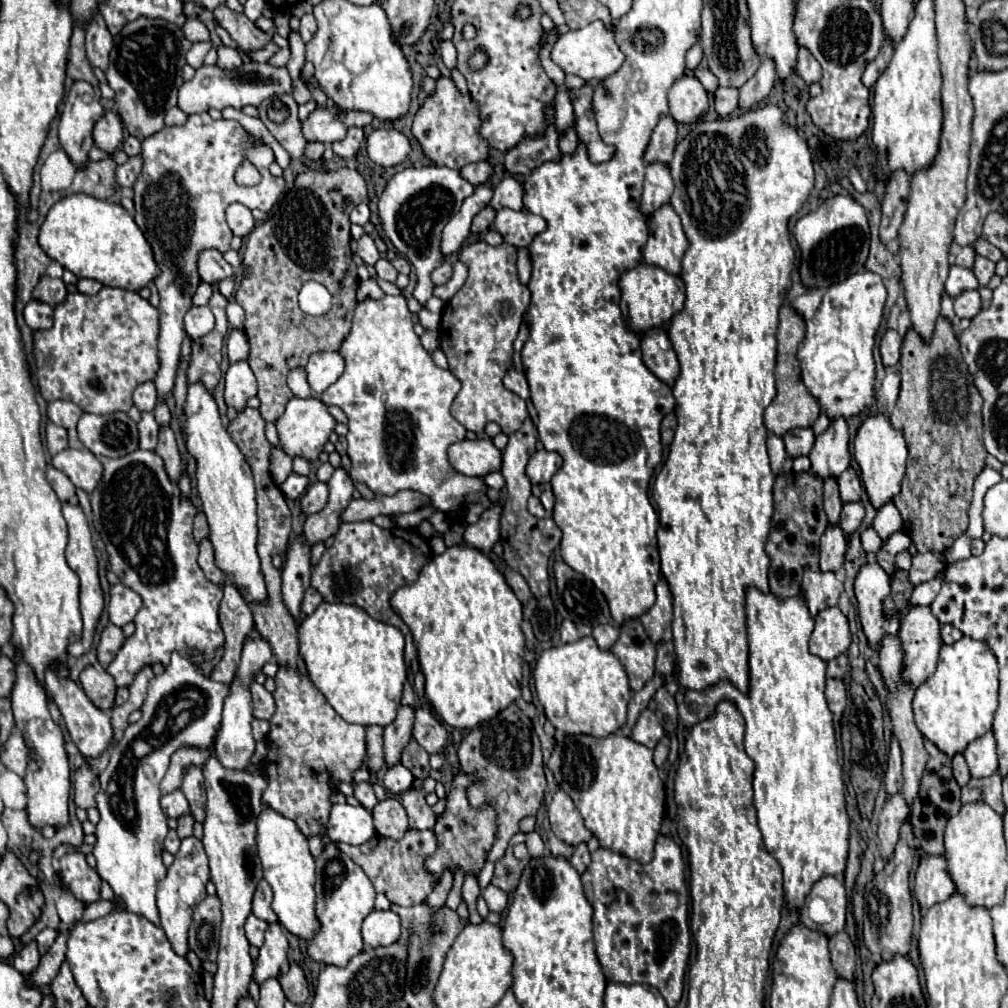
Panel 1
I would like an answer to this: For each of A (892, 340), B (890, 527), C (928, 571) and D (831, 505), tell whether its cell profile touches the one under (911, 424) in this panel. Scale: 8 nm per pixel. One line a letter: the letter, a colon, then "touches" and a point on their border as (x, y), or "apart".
A: touches (900, 352)
B: touches (899, 515)
C: touches (930, 551)
D: apart

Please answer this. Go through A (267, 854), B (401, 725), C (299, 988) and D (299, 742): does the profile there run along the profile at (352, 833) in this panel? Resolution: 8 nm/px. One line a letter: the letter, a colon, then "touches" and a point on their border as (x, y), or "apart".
A: apart
B: apart
C: apart
D: touches (327, 818)

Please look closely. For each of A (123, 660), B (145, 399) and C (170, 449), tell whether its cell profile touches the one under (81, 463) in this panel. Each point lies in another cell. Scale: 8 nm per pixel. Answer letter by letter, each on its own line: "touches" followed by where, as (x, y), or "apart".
A: touches (101, 474)
B: apart
C: apart

